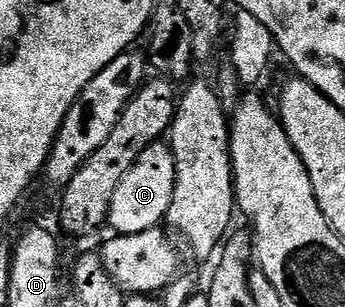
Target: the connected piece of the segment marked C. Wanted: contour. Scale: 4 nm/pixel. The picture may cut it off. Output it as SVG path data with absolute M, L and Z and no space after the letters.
M165 141L154 142L132 164L132 168L120 180L116 196L112 196L108 226L115 235L140 234L163 225L168 208L172 204L172 192L176 180L176 164Z

